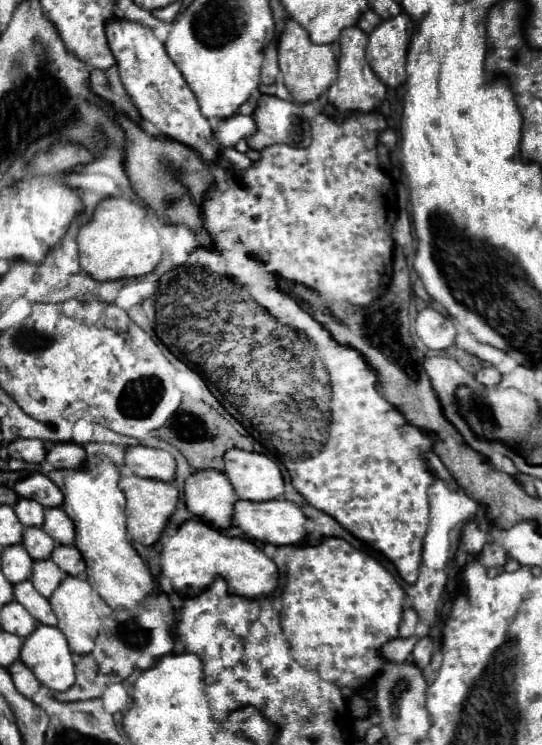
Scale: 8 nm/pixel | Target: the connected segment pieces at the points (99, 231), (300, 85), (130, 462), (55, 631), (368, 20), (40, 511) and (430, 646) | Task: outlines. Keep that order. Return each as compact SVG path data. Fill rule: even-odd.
M110 197L98 203L94 217L78 231L80 267L96 281L134 279L152 273L161 260L167 260L172 247L160 245L160 235L146 209L124 197Z
M292 19L286 21L286 27L278 43L278 63L284 75L284 85L292 93L296 103L316 101L338 79L338 61L332 51L332 45L314 45L308 39L308 33Z
M144 445L130 447L126 451L126 465L138 477L172 483L176 477L176 461L168 451L152 449Z
M38 625L36 631L24 639L20 659L42 685L54 691L66 691L76 681L72 653L66 635L58 627Z
M368 9L368 11L360 17L358 27L360 27L364 33L372 33L372 31L374 31L374 27L376 27L380 21L382 21L382 19L380 19L372 9Z
M20 499L14 505L14 511L20 523L26 527L42 527L44 523L44 507L40 507L40 503L36 503L34 499Z
M430 635L418 639L414 651L412 651L412 661L424 669L428 663L430 663L430 657L432 657L432 651L434 651L434 639Z

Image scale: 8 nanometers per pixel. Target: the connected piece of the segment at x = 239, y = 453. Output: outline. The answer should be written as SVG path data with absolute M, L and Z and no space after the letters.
M230 449L224 455L226 469L236 495L246 501L272 501L284 495L284 479L276 461L262 453Z

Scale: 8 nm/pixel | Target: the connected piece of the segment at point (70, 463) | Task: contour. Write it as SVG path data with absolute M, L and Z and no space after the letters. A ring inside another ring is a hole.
M56 443L54 449L48 451L46 461L54 469L82 469L86 463L86 451L76 443Z

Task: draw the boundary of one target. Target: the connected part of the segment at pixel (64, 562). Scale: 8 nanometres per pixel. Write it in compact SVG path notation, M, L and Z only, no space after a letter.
M58 545L52 551L50 559L68 575L78 577L78 575L82 575L86 571L86 563L84 563L80 551L74 545Z

